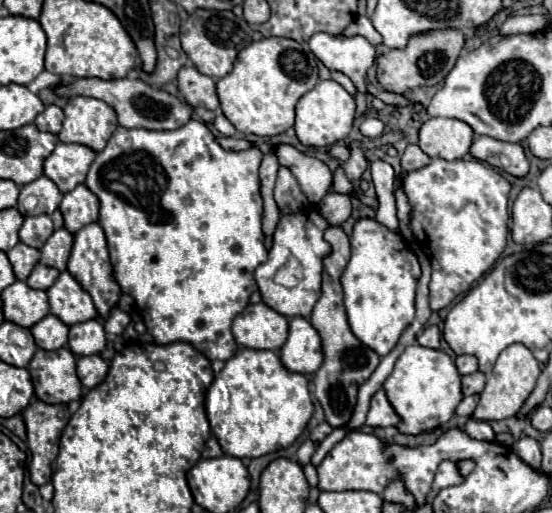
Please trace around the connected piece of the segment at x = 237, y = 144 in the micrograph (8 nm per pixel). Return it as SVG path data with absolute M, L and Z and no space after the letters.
M217 137L217 141L219 141L219 145L221 145L223 149L229 149L229 151L241 151L241 149L251 147L249 141L245 141L245 139L235 139L235 137Z

